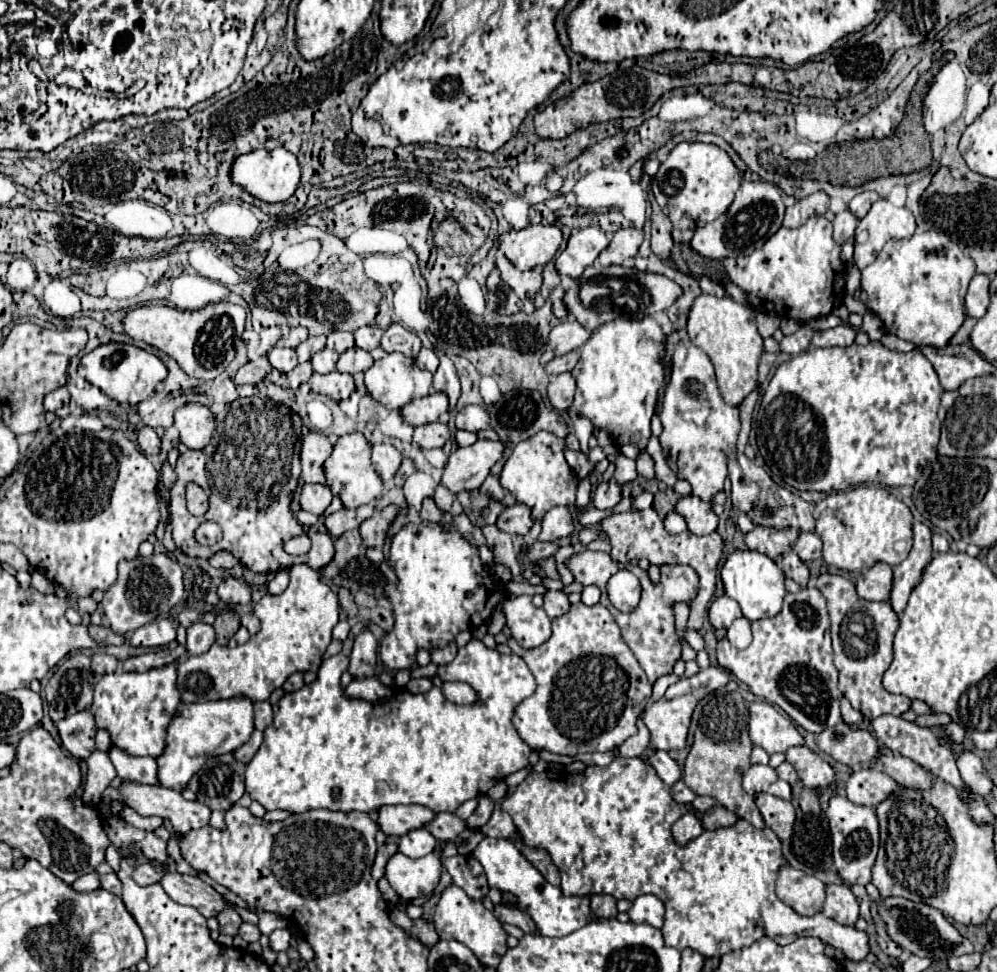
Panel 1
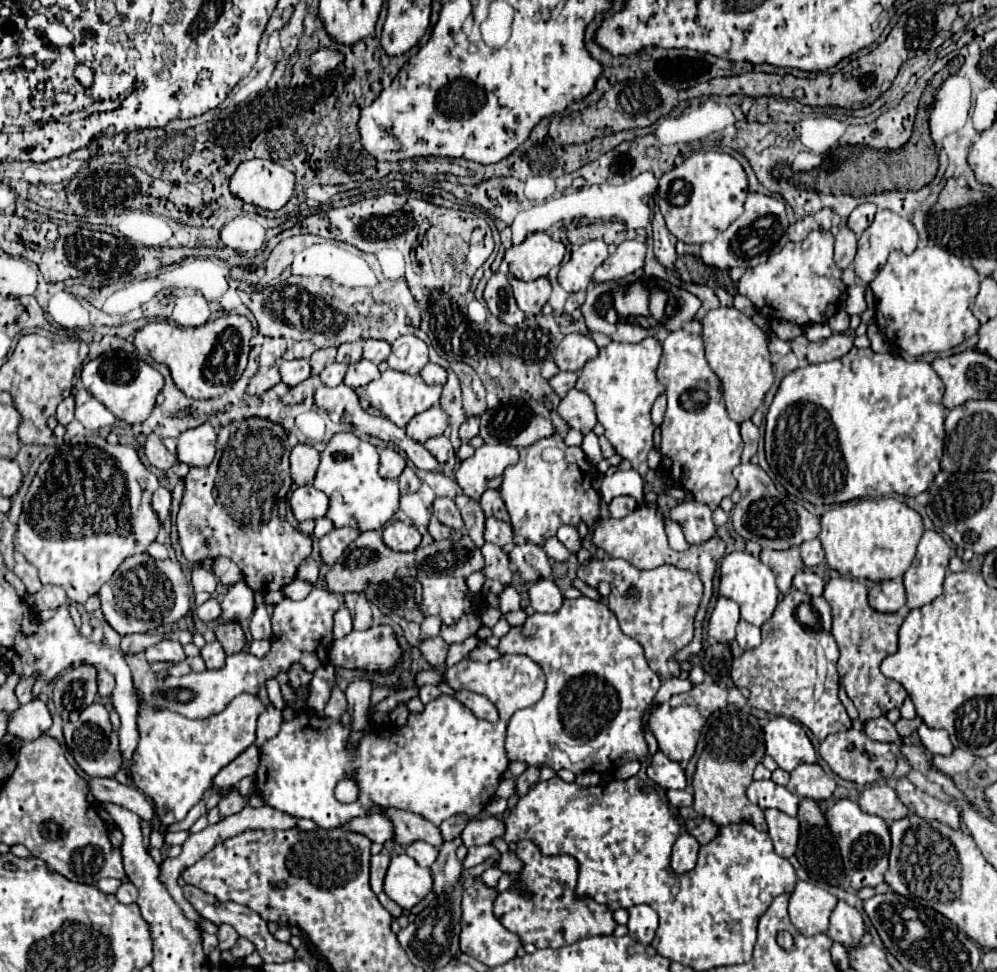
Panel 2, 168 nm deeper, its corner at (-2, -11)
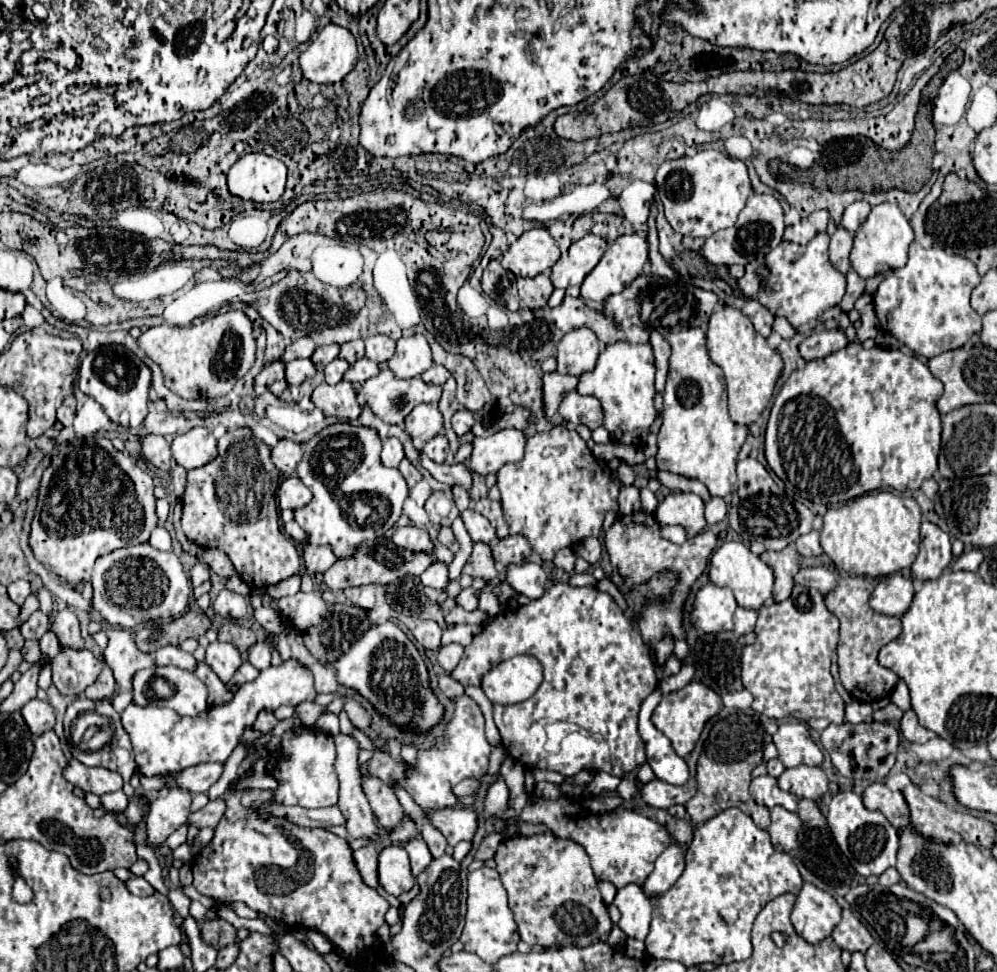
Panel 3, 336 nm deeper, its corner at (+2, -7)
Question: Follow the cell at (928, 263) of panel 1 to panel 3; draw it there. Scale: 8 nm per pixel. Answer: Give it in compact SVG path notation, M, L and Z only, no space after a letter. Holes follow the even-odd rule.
M914 239L907 265L885 277L873 295L879 325L917 355L927 359L959 349L973 333L979 333L981 329L981 315L975 313L969 303L971 291L979 285L979 281L981 277L975 263L961 255L959 249L952 255L941 245L927 251Z

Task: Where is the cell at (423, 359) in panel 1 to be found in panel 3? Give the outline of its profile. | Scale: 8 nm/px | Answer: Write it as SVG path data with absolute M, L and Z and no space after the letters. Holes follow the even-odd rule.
M433 365L431 369L427 369L427 371L421 375L421 379L423 379L425 383L435 383L435 385L443 385L449 377L451 377L451 373L449 373L445 367L439 367L439 365Z

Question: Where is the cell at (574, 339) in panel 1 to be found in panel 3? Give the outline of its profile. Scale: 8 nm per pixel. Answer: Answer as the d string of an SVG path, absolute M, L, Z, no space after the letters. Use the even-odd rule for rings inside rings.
M587 327L575 329L567 333L557 345L557 371L569 375L583 375L595 369L595 361L599 357L599 341L595 333Z

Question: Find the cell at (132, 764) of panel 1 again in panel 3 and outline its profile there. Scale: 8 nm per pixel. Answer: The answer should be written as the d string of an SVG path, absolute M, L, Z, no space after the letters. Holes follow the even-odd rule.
M63 609L57 613L57 619L51 623L51 629L57 633L61 647L83 649L83 637L79 635L77 617L69 609Z

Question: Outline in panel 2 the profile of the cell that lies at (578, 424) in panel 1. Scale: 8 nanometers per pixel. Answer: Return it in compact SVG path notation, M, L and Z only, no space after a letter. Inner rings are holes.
M571 389L559 403L557 413L561 415L563 421L567 421L567 425L571 429L581 431L583 435L587 435L595 425L597 425L597 417L595 417L595 407L591 403L591 399L577 389Z

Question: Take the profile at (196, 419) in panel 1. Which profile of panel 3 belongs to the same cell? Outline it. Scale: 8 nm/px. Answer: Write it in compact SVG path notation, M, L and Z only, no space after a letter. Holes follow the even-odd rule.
M195 427L183 435L177 435L171 443L173 459L187 471L207 465L217 457L217 441L205 427Z

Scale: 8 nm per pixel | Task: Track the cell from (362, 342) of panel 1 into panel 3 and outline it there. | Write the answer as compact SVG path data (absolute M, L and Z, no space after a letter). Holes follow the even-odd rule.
M371 335L365 339L365 347L367 347L367 357L375 363L383 363L389 361L395 353L395 341L389 339L387 335Z

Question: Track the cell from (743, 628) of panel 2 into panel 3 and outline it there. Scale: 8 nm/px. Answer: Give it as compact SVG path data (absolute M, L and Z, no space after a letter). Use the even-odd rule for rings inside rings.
M737 607L737 611L735 611L735 633L737 635L751 633L755 629L755 623L757 623L757 611L755 609Z

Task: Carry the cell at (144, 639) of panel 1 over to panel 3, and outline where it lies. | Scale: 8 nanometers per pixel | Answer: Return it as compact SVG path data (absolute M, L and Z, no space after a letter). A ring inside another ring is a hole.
M165 645L159 651L155 651L155 659L157 659L157 665L175 665L175 667L187 669L187 671L195 671L195 667L197 667L195 657L191 653L181 651L175 645Z

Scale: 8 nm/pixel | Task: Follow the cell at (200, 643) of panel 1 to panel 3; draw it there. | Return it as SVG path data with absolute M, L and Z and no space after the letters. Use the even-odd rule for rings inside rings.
M215 641L207 647L205 663L215 671L215 675L223 681L229 683L229 679L235 675L235 671L241 667L243 659L239 649L235 649L231 643L221 643Z

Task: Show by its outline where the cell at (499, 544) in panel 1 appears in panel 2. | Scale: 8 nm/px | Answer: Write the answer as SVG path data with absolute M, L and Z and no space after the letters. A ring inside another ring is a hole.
M485 543L485 545L481 547L481 553L483 553L483 557L485 557L485 567L483 567L485 577L497 579L497 581L501 581L503 585L511 583L513 573L511 573L511 569L509 569L509 555L507 555L501 547L491 545L491 543Z

